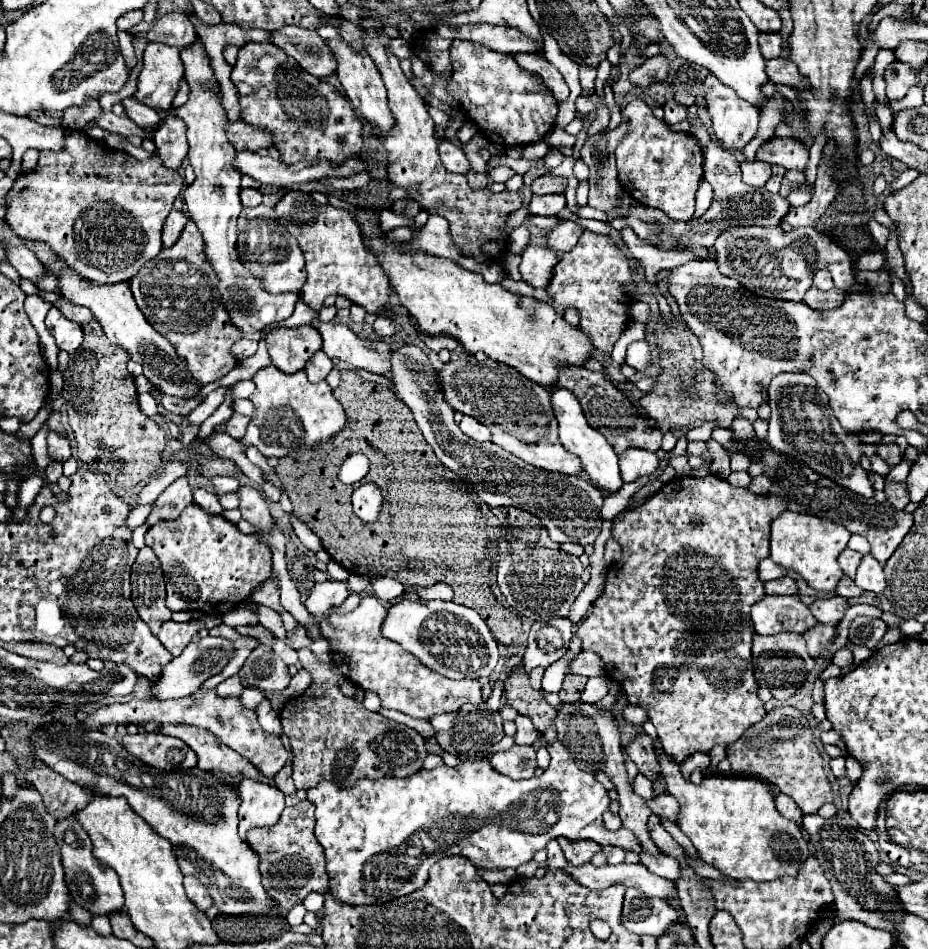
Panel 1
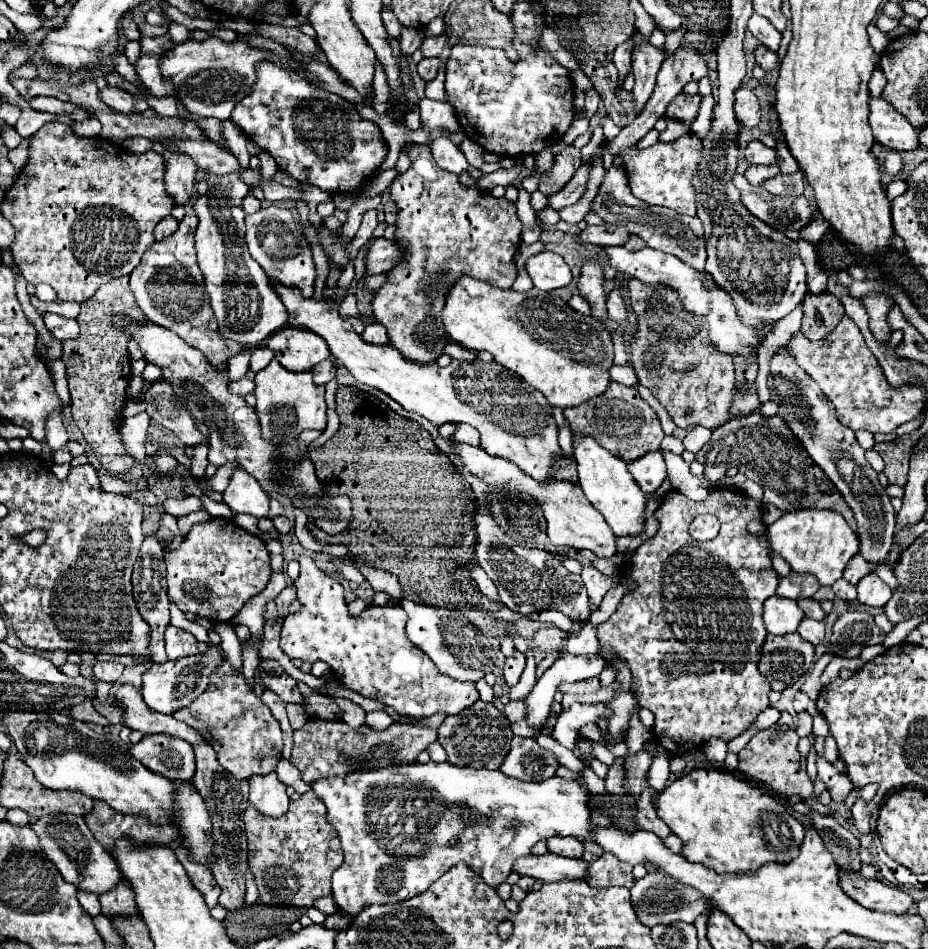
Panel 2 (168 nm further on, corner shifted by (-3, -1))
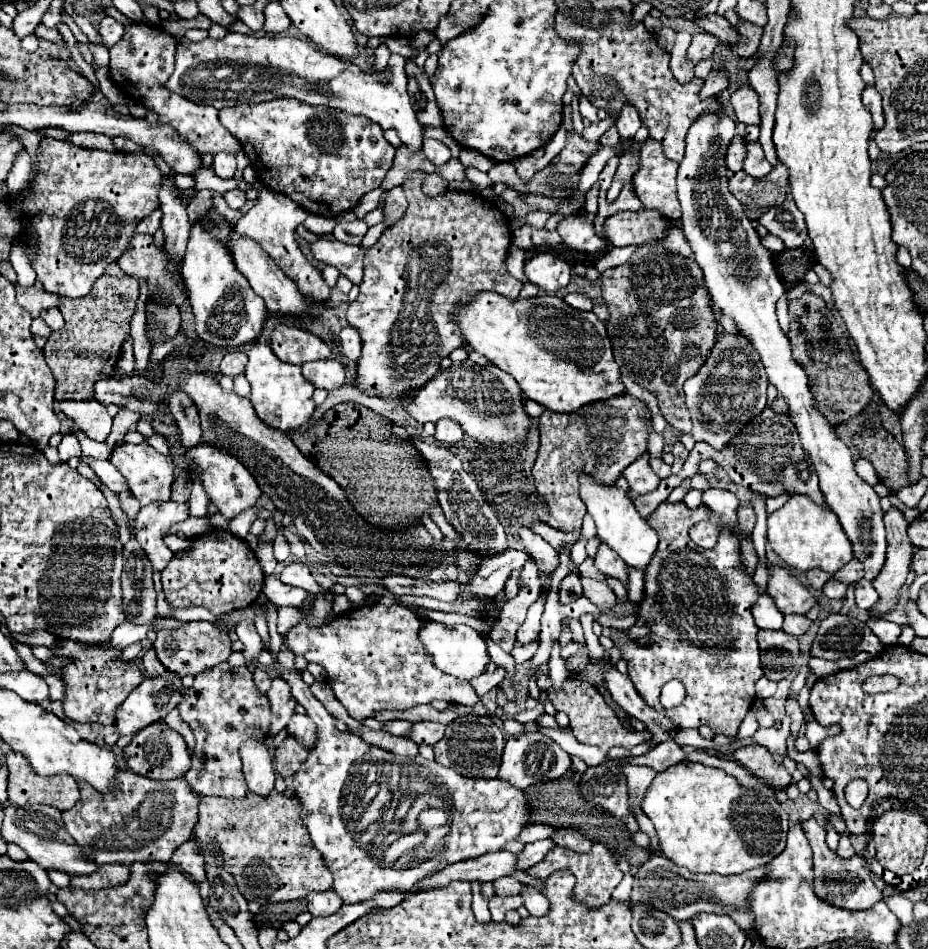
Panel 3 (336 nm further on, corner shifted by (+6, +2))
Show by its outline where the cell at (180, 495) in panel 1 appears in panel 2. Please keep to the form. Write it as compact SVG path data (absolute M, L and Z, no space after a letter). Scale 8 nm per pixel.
M197 443L193 447L193 461L191 461L191 471L189 471L193 479L203 477L205 467L207 467L207 451L209 451L207 443Z

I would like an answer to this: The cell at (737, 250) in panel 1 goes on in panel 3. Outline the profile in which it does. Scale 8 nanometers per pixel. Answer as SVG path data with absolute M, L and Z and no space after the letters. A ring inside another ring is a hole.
M724 108L704 112L690 126L686 136L686 154L678 170L678 200L682 206L680 222L686 232L686 240L690 240L690 248L694 250L696 264L704 272L704 282L712 300L736 322L742 336L750 340L754 350L760 354L768 384L776 386L778 394L784 398L788 418L794 422L802 448L816 468L826 504L840 518L840 524L852 542L854 556L864 564L864 578L874 580L886 560L884 512L880 508L880 496L854 472L854 456L850 448L816 408L808 376L794 360L790 342L778 326L776 302L786 292L786 286L778 274L774 254L762 244L762 238L756 232L754 222L748 218L742 202L728 190L726 150L734 136L736 124ZM708 168L716 168L716 174L708 174ZM732 256L738 256L738 262L728 262Z

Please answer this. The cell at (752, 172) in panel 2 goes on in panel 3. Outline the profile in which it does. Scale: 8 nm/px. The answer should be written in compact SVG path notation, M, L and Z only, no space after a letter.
M758 142L748 144L748 154L746 154L746 162L744 162L744 172L750 174L750 176L756 176L756 178L762 178L762 176L766 176L770 170L772 170L772 166L770 166L770 162L768 162L766 156L764 156L762 146L760 146Z

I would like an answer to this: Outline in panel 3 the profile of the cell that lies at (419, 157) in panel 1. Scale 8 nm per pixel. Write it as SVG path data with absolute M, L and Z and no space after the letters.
M410 172L406 182L402 184L402 190L406 194L406 200L408 200L408 208L404 212L404 216L394 224L394 226L388 226L380 240L366 250L366 256L364 256L364 280L360 284L360 296L350 304L348 312L346 312L346 320L350 326L358 328L362 332L362 356L358 358L358 378L356 378L356 384L368 392L368 394L376 394L376 396L382 396L382 398L396 398L396 396L406 396L410 392L414 392L414 388L420 388L420 384L424 384L426 380L430 380L438 368L440 368L440 358L448 356L452 350L460 348L464 344L462 340L462 334L458 332L458 326L452 322L450 318L450 310L454 306L454 302L468 302L476 292L480 290L492 290L492 292L498 292L506 298L518 298L518 292L522 288L522 282L512 278L506 270L506 252L512 244L512 230L510 230L510 220L488 200L480 198L480 196L474 196L474 192L454 192L454 190L444 190L442 194L438 196L426 196L422 192L422 182L428 174L426 172Z

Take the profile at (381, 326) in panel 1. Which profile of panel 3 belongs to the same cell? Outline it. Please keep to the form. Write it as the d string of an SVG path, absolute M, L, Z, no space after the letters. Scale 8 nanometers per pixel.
M346 326L340 332L340 342L342 342L342 352L344 356L348 356L350 360L358 360L362 354L362 338L360 332L352 326Z

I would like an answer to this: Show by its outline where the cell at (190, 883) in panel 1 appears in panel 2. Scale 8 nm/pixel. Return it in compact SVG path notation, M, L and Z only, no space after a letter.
M175 847L173 851L175 851L177 859L183 863L183 867L185 867L185 871L187 871L187 875L191 877L193 885L205 895L205 903L207 903L209 907L215 907L215 905L217 905L217 899L219 899L219 895L221 895L221 887L217 885L211 869L209 869L209 867L203 867L201 863L195 863L193 859L189 859L185 847Z

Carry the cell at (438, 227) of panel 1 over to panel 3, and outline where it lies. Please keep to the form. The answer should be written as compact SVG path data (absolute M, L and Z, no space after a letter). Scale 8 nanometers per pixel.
M318 240L312 244L312 254L316 260L330 264L340 270L346 278L350 278L354 284L362 282L362 260L364 260L364 248L344 242L328 242Z

